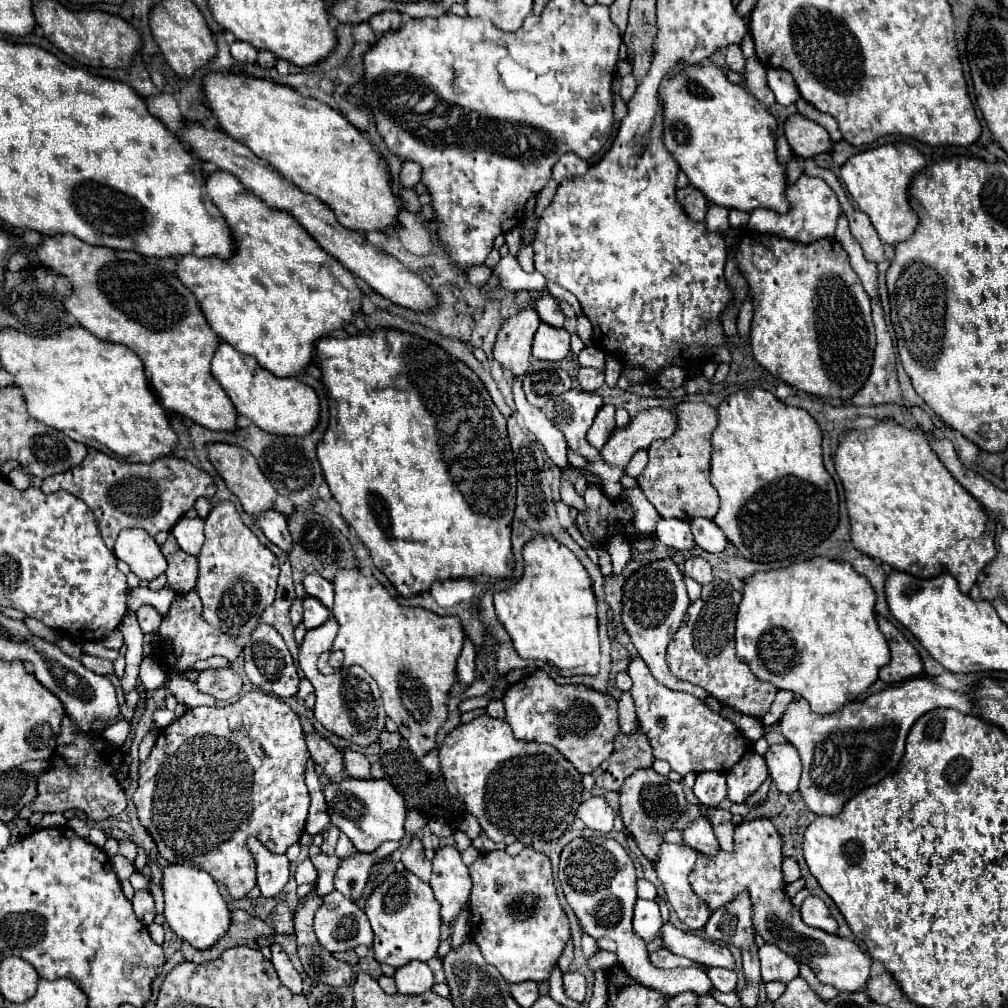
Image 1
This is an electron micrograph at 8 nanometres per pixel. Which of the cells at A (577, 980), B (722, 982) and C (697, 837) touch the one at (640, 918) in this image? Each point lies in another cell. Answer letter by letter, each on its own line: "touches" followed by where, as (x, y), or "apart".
A: apart
B: apart
C: apart

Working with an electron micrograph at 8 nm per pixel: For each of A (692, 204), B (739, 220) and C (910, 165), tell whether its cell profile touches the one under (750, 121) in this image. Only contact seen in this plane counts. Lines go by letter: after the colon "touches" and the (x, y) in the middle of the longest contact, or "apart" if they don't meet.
A: touches (701, 191)
B: touches (740, 210)
C: apart

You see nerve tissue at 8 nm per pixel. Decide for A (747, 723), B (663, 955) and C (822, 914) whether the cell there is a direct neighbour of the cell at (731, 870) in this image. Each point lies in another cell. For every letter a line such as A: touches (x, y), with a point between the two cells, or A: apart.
A: apart
B: apart
C: touches (813, 926)

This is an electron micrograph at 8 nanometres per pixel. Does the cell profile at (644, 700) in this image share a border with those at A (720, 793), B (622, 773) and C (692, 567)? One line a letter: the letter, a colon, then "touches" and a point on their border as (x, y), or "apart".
A: touches (712, 770)
B: touches (648, 742)
C: apart

